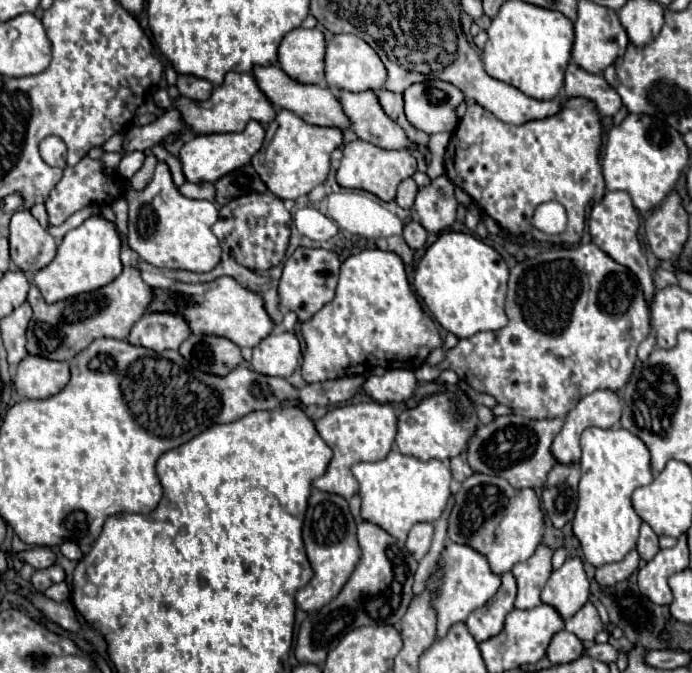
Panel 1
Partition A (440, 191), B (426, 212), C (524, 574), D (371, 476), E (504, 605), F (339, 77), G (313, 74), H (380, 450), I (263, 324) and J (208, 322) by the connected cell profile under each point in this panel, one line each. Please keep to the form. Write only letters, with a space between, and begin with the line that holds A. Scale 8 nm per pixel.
A B
C
D
E
F
G
H
I J

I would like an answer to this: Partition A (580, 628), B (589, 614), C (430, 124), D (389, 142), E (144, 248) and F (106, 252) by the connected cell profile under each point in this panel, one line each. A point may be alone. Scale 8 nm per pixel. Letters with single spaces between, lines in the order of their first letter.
A B
C
D
E
F

